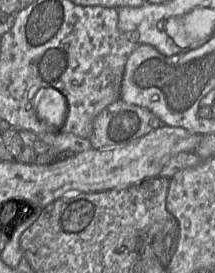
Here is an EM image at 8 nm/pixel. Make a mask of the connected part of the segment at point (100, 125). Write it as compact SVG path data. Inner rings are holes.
M118 100L95 117L89 140L94 149L121 146L162 125L161 120L147 108Z

